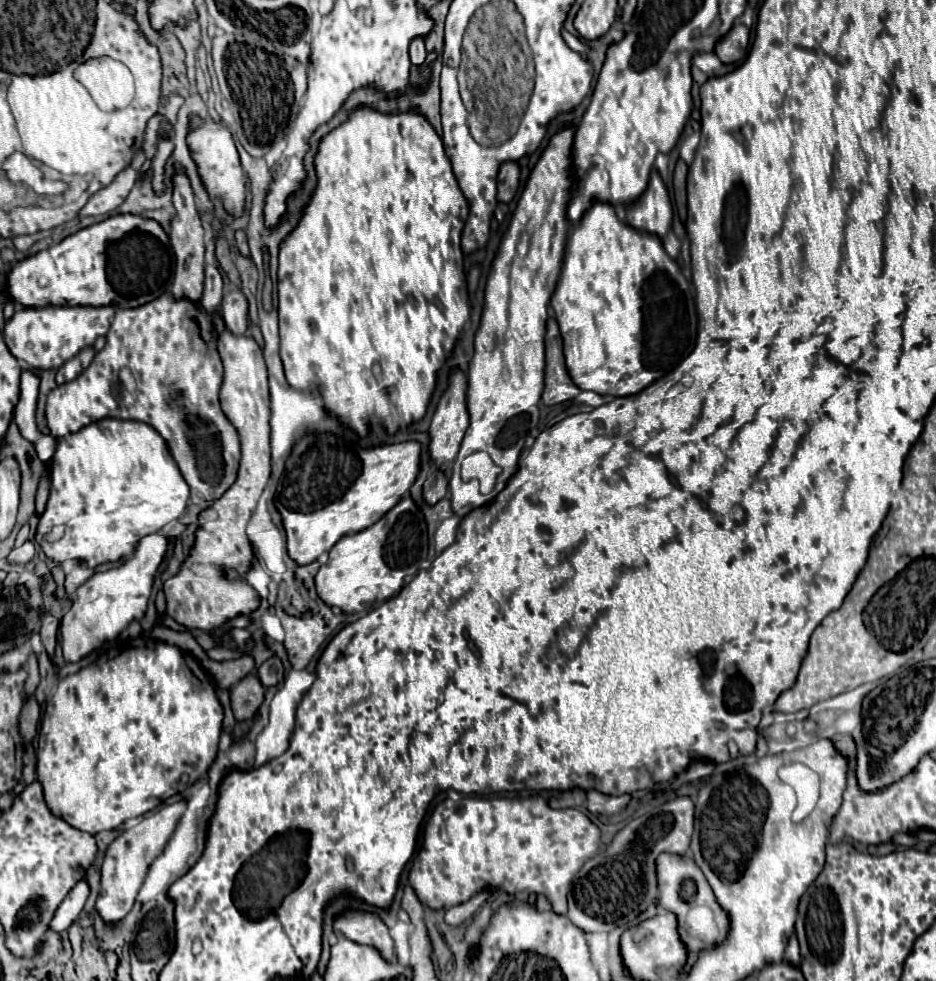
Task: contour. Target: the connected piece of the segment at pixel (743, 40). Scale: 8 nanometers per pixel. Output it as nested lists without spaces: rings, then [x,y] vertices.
[[[736,22],[728,34],[724,34],[718,42],[716,42],[716,48],[714,52],[718,54],[718,58],[724,62],[724,64],[734,64],[734,62],[740,62],[744,56],[746,56],[746,50],[748,50],[748,40],[750,40],[750,30]]]

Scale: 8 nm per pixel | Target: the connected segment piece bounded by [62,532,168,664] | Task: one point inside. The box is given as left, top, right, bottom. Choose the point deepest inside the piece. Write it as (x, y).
(106, 604)

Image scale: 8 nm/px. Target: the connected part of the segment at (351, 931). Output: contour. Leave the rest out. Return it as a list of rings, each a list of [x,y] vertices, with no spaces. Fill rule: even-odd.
[[[344,912],[342,916],[336,918],[334,930],[336,930],[336,934],[342,934],[352,942],[374,946],[386,962],[396,960],[394,940],[390,936],[390,930],[376,914]]]

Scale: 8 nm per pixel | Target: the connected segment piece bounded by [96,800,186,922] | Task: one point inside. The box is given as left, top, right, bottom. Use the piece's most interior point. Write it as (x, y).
(127, 859)

